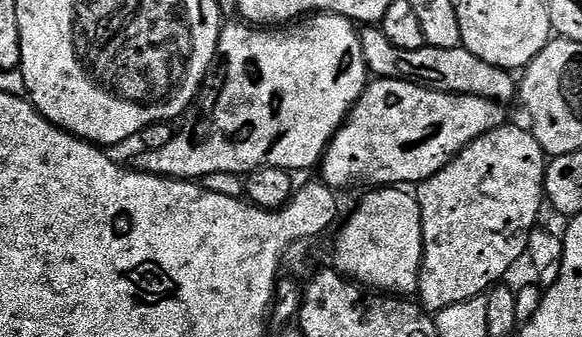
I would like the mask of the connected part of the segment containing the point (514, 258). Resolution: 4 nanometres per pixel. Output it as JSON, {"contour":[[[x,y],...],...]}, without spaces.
{"contour":[[[506,124],[486,134],[480,134],[467,149],[460,150],[457,156],[452,158],[440,172],[416,187],[415,197],[421,209],[421,219],[423,220],[423,256],[421,257],[421,275],[419,276],[416,297],[419,299],[420,305],[424,307],[426,311],[448,311],[453,306],[469,304],[474,300],[480,299],[482,295],[488,291],[489,287],[498,285],[498,283],[504,279],[501,277],[503,277],[517,261],[522,261],[522,259],[526,257],[528,238],[539,222],[540,204],[546,201],[544,188],[546,165],[547,155],[541,151],[541,145],[535,140],[535,136],[528,129],[520,130],[517,126]]]}

